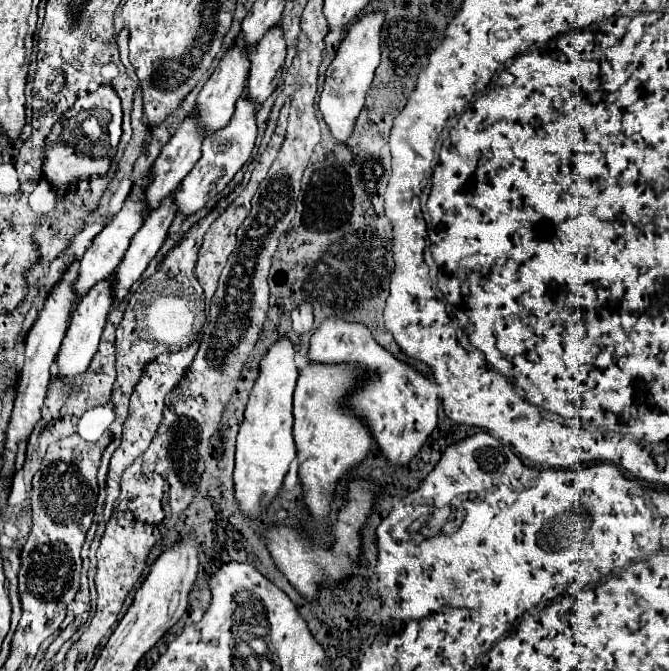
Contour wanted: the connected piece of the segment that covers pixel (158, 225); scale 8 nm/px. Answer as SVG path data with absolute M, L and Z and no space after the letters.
M173 193L161 201L157 209L153 209L147 217L143 227L133 235L131 245L123 257L123 261L117 267L117 281L115 281L115 303L119 303L129 287L141 277L141 273L147 269L149 261L155 257L159 247L163 245L169 227L177 215L177 205L173 199Z

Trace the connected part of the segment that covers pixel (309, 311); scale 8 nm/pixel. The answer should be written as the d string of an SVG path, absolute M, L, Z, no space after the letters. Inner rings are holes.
M301 303L299 307L295 307L291 313L291 321L293 321L293 329L297 333L311 331L313 329L313 307L311 307L311 303Z

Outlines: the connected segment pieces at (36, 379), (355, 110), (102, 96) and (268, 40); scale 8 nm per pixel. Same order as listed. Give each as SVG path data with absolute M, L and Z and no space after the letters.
M61 279L53 291L49 293L45 307L39 311L39 317L35 321L35 325L31 327L31 331L27 333L27 341L25 341L25 363L21 369L21 377L19 377L19 387L17 387L17 399L15 399L15 409L11 415L11 423L7 429L7 445L5 445L5 467L3 471L7 475L15 473L15 457L17 457L17 447L23 439L27 439L35 427L35 423L41 419L41 407L43 407L43 399L45 399L45 391L51 379L51 363L57 357L57 351L61 347L61 341L65 337L65 331L69 327L69 319L73 313L73 305L77 305L77 291L75 291L75 281L65 281Z
M373 11L373 13L365 13L361 15L345 33L345 39L341 41L333 63L329 65L327 73L325 73L325 83L323 83L323 93L319 99L319 111L325 119L325 123L329 125L333 137L339 143L345 143L345 139L349 139L355 119L359 115L359 111L363 109L365 103L365 95L371 87L373 81L373 73L379 67L379 55L381 55L381 29L385 23L385 13L383 11Z
M101 85L95 93L89 93L89 107L105 107L111 113L109 121L109 137L111 137L111 151L117 147L121 137L121 101L115 93L113 85Z
M273 25L249 55L251 71L247 79L247 97L259 107L275 91L275 75L285 63L287 45L281 25Z

